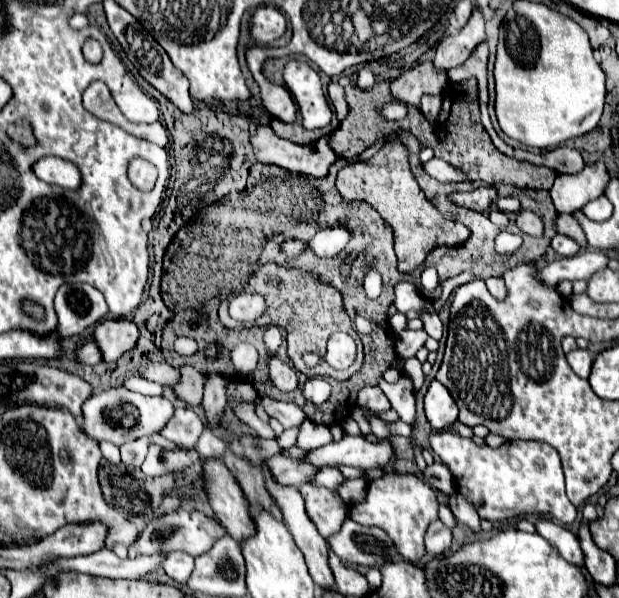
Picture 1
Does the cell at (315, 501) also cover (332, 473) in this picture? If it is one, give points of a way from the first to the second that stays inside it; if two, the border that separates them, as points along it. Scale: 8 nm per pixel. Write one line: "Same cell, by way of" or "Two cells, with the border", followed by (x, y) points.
Two cells, with the border (311, 482), (315, 485), (324, 486), (333, 490), (338, 490)

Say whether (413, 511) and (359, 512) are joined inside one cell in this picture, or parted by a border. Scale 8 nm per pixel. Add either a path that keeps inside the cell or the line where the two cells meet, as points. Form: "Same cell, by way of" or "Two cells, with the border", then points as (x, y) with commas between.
Same cell, by way of (389, 496)

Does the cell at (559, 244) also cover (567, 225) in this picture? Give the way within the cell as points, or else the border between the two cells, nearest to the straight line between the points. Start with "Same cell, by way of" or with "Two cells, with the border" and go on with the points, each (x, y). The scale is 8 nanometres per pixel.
Two cells, with the border (557, 233), (569, 235), (570, 237), (572, 237), (572, 239), (574, 239), (574, 241), (577, 241), (580, 244), (580, 247), (582, 249)

